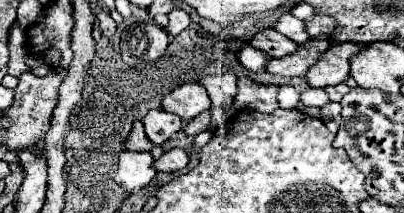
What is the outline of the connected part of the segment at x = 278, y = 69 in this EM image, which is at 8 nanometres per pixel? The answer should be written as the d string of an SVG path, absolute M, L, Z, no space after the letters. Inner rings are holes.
M310 37L308 45L302 45L296 53L286 55L282 59L272 59L266 69L272 75L280 75L280 77L306 77L310 65L314 65L314 61L318 61L318 57L330 47L328 37Z

